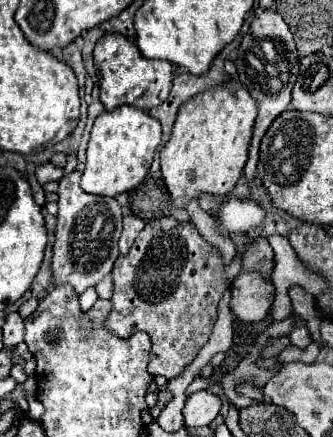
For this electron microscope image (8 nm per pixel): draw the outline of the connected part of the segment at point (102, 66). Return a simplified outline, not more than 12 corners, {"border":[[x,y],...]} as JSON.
{"border":[[123,34],[93,50],[105,110],[167,100],[173,64]]}

